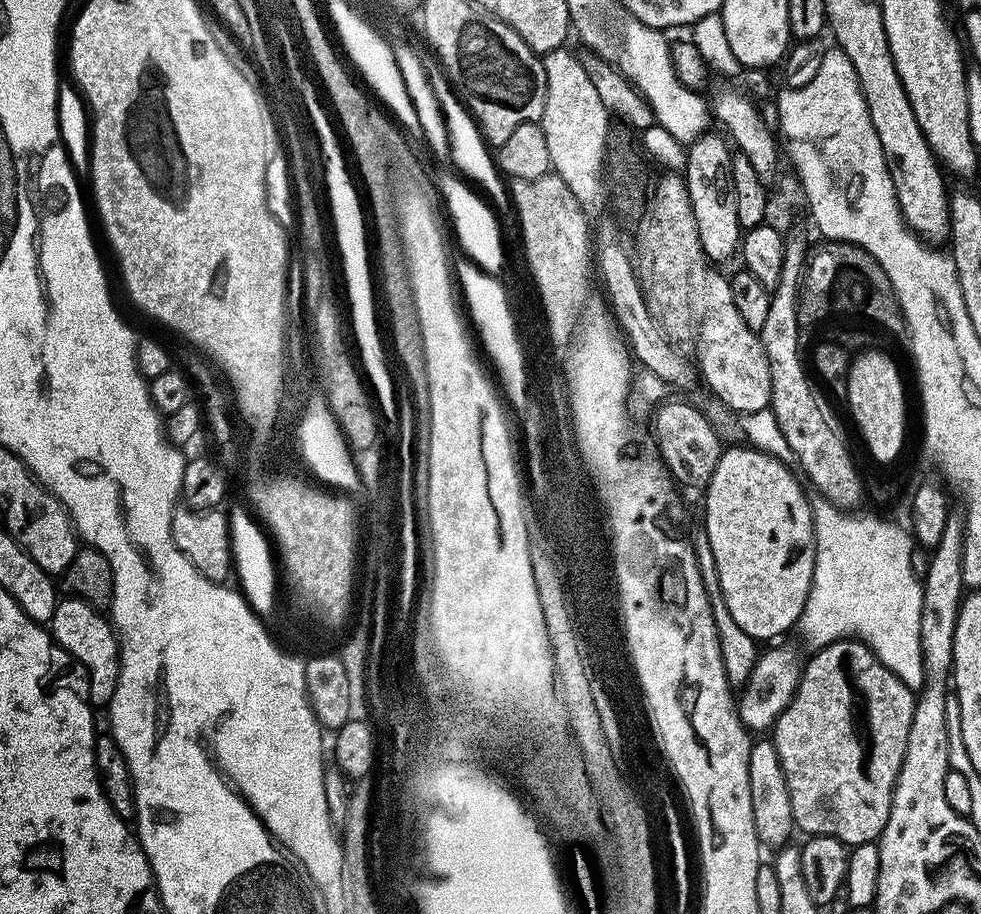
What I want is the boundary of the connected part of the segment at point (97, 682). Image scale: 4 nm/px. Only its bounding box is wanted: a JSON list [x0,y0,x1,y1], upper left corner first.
[50,599,120,706]

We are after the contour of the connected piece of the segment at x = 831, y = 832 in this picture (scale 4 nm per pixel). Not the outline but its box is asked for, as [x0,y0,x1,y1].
[774,638,916,846]

